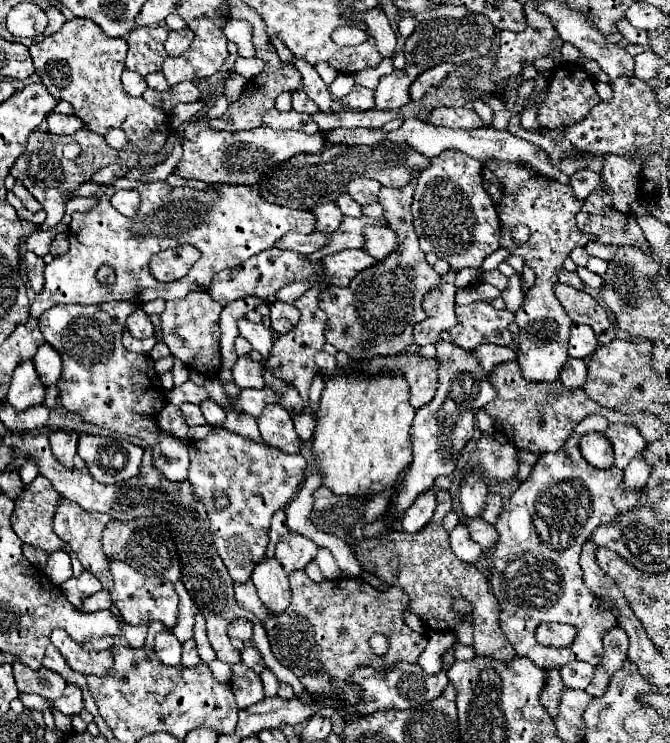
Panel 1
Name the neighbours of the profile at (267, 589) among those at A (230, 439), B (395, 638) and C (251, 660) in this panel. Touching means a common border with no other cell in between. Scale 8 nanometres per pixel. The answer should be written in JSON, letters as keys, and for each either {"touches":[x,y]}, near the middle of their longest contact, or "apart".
{"A":{"touches":[255,567]},"B":{"touches":[263,603]},"C":"apart"}

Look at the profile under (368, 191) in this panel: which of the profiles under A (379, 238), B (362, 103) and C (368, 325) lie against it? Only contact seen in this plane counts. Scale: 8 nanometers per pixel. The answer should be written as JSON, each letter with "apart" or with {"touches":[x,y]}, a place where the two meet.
{"A":"apart","B":"apart","C":{"touches":[378,193]}}

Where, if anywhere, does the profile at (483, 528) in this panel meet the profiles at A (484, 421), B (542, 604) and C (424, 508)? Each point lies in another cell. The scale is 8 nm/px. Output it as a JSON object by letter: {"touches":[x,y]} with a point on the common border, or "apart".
{"A":"apart","B":{"touches":[496,540]},"C":"apart"}

